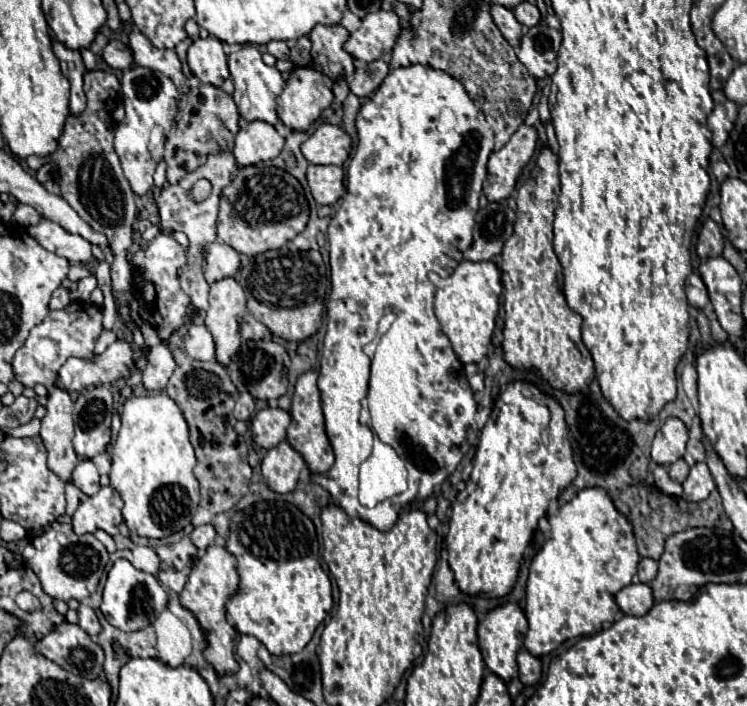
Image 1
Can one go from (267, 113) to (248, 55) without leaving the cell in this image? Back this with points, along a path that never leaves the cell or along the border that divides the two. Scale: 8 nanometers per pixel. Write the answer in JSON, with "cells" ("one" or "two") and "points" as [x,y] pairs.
{"cells":"one","points":[[254,80]]}

